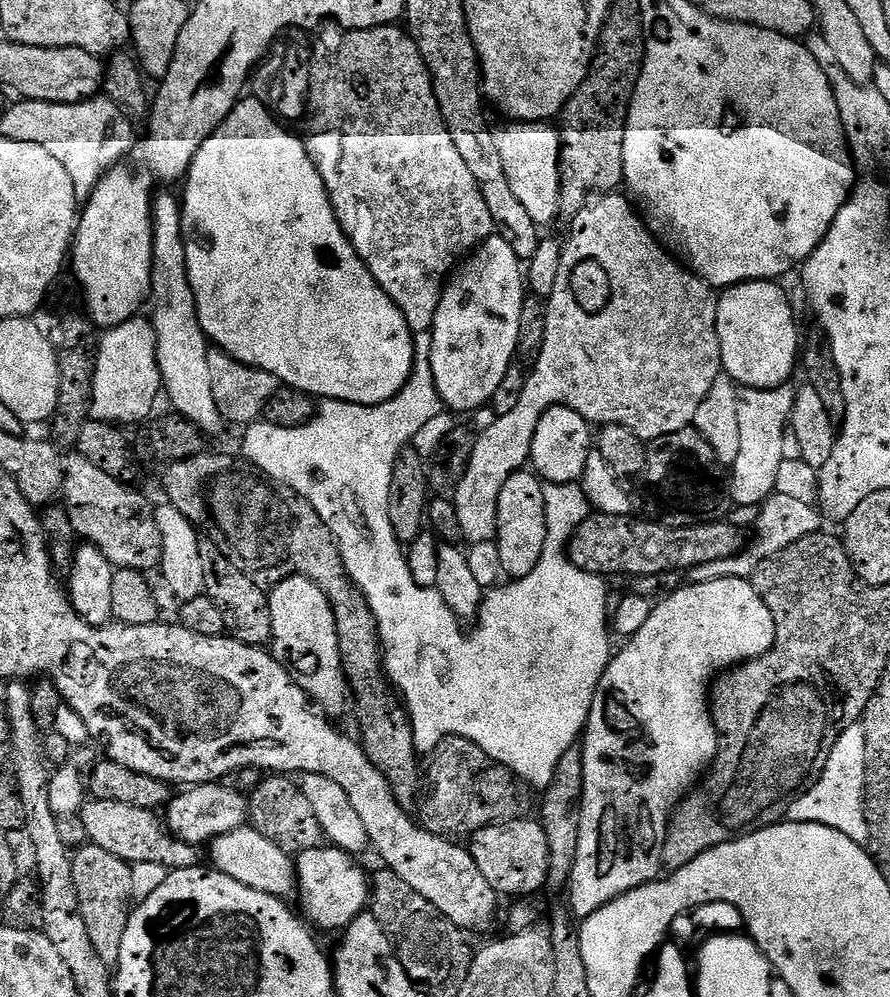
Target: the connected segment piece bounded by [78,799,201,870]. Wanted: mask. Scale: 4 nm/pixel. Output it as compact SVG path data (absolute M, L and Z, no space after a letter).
M89 799L80 809L82 826L86 826L89 841L109 854L122 858L130 865L142 862L163 864L169 870L194 868L201 863L201 849L185 840L177 840L163 823L156 821L155 811L147 812L138 806L126 806L122 802L106 802Z

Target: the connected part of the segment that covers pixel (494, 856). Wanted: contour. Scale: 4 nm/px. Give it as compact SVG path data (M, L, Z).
M539 819L507 820L486 826L470 837L470 851L486 882L490 882L490 886L501 897L528 898L524 896L532 896L547 885L550 846L544 825Z

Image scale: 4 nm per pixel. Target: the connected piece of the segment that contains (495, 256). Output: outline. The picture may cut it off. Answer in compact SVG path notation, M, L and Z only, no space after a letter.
M495 234L483 241L447 281L430 333L432 369L445 409L476 412L491 405L502 378L506 378L518 356L518 330L525 299L522 261L514 254L514 246Z

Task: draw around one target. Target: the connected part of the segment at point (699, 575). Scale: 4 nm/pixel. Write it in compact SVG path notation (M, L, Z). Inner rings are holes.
M773 493L761 505L756 522L757 539L752 541L736 556L726 559L718 559L705 565L687 569L686 580L689 584L701 585L702 582L721 580L722 578L738 577L740 579L751 579L758 566L773 557L774 554L786 546L793 545L799 538L808 537L811 533L821 531L824 520L821 513L811 504L797 501L789 496Z

